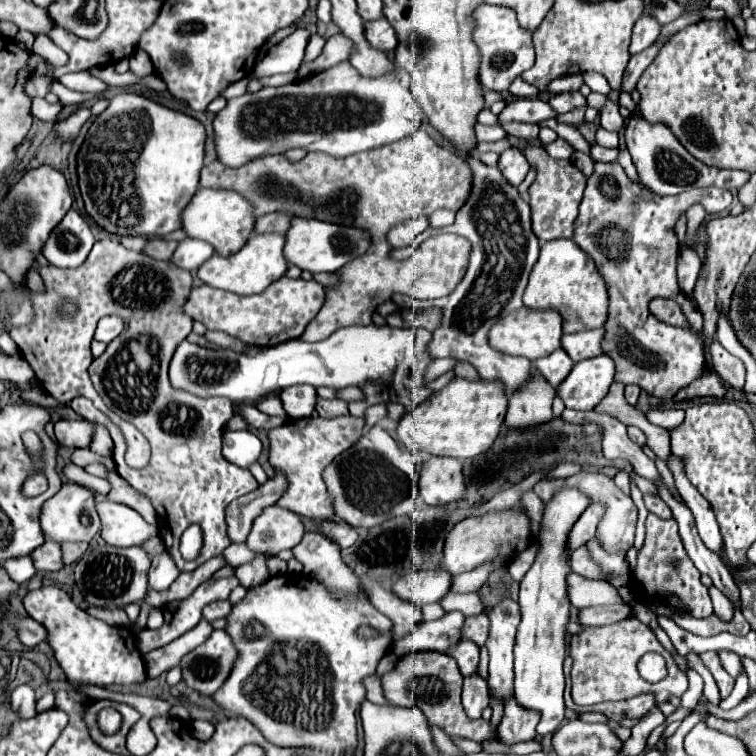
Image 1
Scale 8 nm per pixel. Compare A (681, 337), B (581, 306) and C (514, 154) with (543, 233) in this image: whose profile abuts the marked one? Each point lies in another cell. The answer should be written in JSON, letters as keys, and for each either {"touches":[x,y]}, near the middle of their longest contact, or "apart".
{"A":{"touches":[578,208]},"B":{"touches":[556,238]},"C":{"touches":[526,157]}}

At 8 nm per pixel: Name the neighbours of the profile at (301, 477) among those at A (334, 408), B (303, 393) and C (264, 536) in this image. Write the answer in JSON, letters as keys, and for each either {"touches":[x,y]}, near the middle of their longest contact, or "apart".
{"A":{"touches":[333,417]},"B":{"touches":[300,418]},"C":{"touches":[289,509]}}

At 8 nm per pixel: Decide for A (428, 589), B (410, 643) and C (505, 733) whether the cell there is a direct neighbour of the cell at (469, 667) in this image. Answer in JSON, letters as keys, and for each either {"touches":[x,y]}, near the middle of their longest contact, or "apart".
{"A":"apart","B":{"touches":[451,645]},"C":"apart"}

